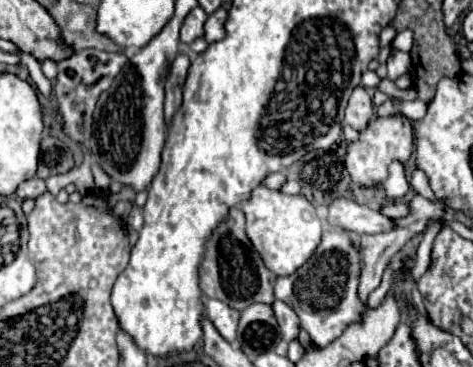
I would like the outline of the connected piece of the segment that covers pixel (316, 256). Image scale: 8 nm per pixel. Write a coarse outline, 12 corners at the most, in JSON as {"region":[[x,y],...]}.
{"region":[[331,227],[275,299],[297,313],[317,347],[365,309],[361,255]]}

